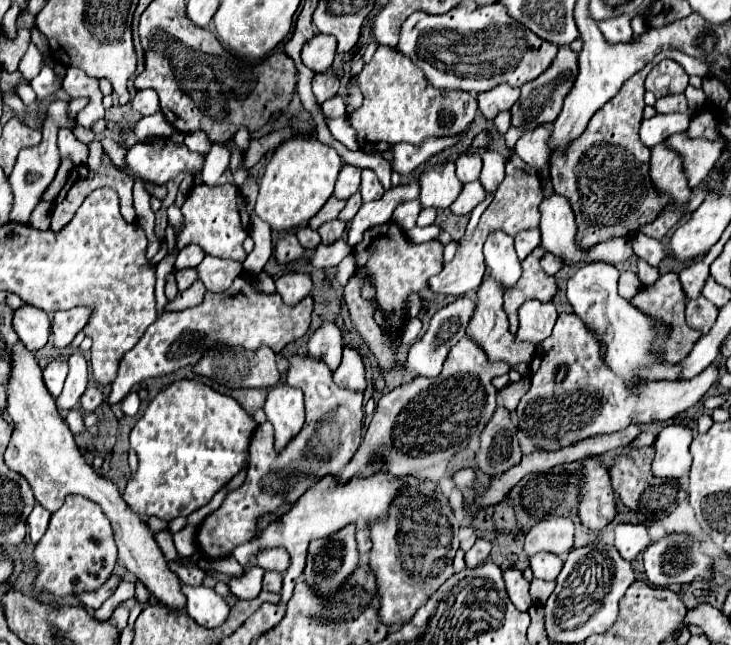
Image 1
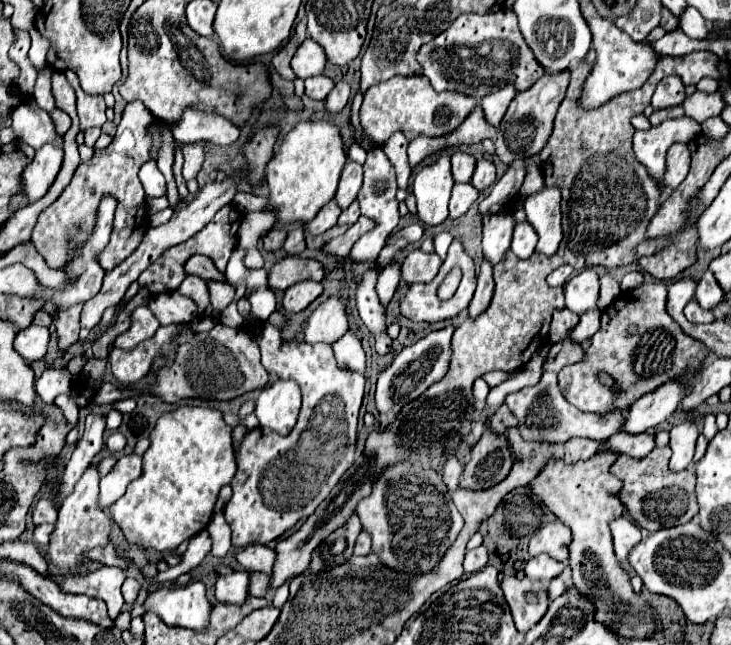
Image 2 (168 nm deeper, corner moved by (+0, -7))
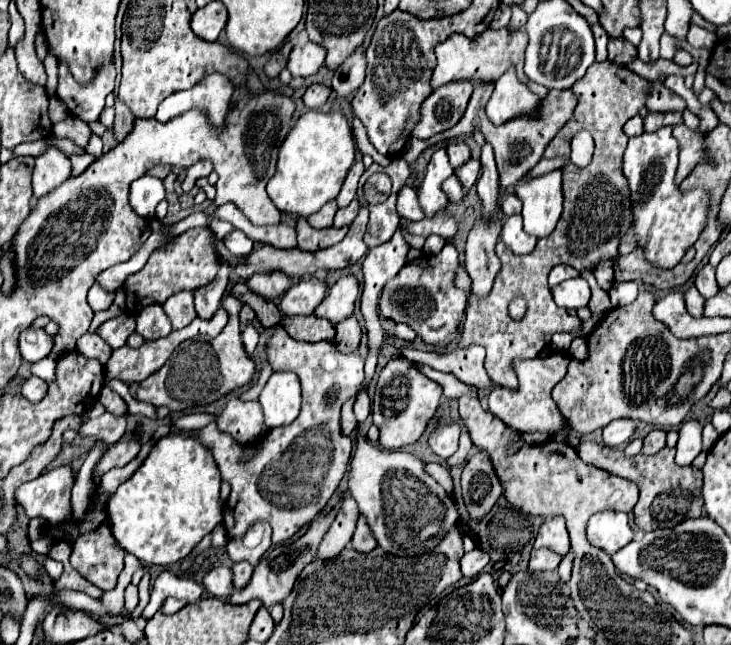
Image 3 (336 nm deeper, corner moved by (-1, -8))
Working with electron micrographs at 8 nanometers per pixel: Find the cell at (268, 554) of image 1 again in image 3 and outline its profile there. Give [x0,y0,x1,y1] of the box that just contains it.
[226,522,272,565]

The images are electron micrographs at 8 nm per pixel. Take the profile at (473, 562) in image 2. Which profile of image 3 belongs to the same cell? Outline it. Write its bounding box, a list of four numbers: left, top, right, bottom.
[460,549,490,577]

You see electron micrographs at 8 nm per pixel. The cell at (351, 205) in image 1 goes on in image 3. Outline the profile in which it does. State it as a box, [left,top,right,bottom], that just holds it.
[334,199,360,227]

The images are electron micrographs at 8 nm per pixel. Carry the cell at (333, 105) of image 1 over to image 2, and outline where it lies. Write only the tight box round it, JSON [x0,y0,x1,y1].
[325,80,351,114]

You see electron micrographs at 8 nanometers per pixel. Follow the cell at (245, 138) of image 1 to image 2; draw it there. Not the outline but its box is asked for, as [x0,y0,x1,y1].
[165,108,239,146]

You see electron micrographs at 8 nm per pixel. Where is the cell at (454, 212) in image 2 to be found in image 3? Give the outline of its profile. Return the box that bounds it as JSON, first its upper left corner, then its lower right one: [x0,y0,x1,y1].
[444,175,466,205]

